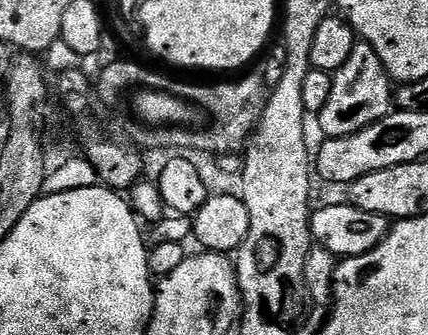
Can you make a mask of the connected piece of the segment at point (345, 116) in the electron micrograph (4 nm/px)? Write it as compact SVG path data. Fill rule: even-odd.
M357 42L345 66L333 73L331 81L333 90L329 94L329 102L325 102L323 109L317 113L324 137L357 134L357 130L365 130L365 126L385 118L393 110L393 81L373 46Z

